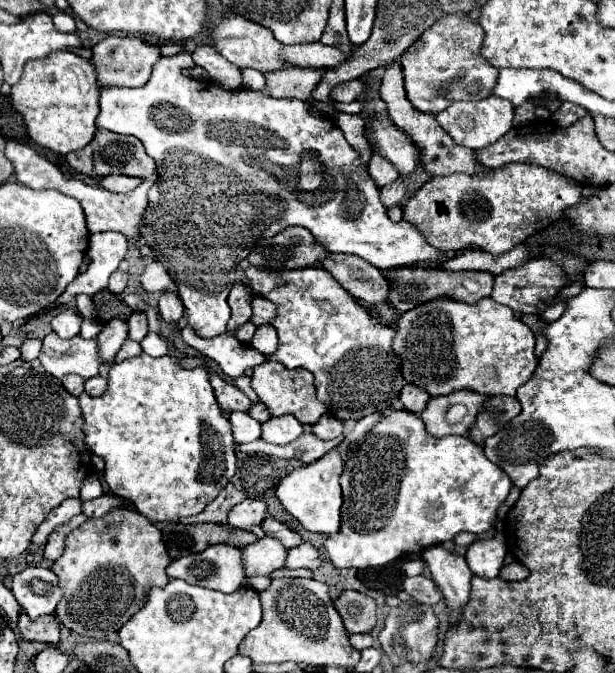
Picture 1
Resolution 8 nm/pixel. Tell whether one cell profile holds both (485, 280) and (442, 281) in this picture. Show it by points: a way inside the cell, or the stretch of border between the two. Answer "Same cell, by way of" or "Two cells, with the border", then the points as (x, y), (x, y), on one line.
Same cell, by way of (481, 277)

